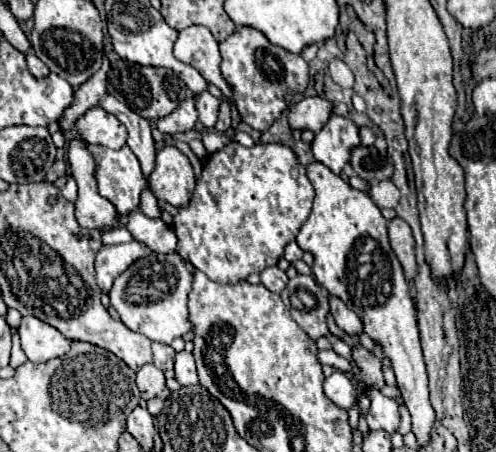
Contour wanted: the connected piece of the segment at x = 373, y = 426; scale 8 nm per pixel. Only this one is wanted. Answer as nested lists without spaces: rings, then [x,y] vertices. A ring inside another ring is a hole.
[[[371,388],[371,408],[367,412],[367,424],[369,430],[389,430],[393,434],[400,425],[400,412],[397,402],[383,396],[379,390]]]

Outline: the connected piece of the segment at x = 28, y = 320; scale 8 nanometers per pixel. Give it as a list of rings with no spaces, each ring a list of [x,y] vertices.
[[[23,316],[17,334],[23,352],[31,362],[47,362],[55,356],[63,356],[69,348],[69,340],[59,330],[35,316]]]

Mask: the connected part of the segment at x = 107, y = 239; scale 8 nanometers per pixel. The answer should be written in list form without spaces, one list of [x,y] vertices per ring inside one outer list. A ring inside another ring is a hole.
[[[119,228],[119,230],[111,230],[107,234],[103,234],[103,244],[121,244],[121,242],[131,242],[133,236],[127,232],[127,228]]]

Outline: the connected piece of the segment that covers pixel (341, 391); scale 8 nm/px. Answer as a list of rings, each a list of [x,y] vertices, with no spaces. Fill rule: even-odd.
[[[335,370],[329,378],[325,378],[323,390],[325,390],[327,398],[331,398],[337,406],[341,406],[345,410],[349,410],[357,400],[355,386],[351,384],[351,380],[341,370]]]

